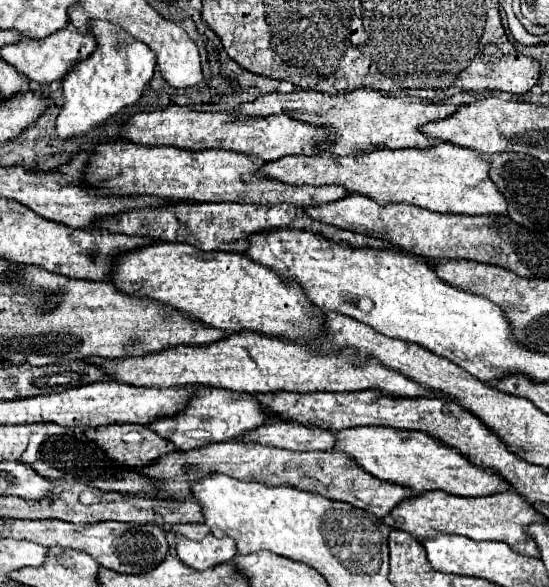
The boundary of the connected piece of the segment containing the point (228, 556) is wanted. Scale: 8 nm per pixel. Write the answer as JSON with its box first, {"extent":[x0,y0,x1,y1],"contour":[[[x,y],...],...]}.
{"extent":[176,534,236,570],"contour":[[[176,534],[176,552],[182,562],[190,568],[206,570],[210,566],[230,562],[236,556],[236,542],[232,538],[216,538],[214,534],[206,534],[204,540],[196,542],[186,536]]]}

